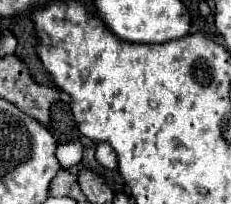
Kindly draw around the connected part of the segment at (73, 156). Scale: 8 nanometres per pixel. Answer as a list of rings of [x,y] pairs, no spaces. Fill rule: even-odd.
[[[64,142],[56,150],[56,158],[62,160],[64,168],[76,166],[82,160],[82,144],[80,142]]]

